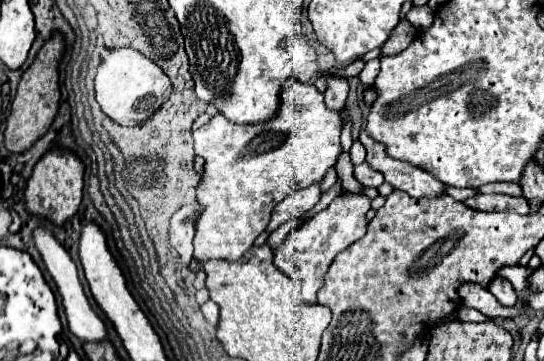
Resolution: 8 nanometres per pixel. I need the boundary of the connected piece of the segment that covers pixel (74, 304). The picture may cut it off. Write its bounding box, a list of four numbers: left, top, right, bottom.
[33,227,107,341]

